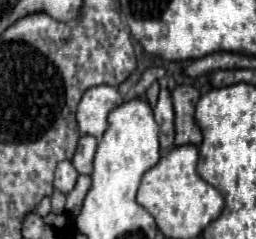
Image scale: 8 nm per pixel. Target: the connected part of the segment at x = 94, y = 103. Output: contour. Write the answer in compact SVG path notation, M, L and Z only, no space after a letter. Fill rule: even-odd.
M94 86L86 90L76 112L80 134L90 134L100 138L108 126L106 120L108 112L116 108L120 102L122 102L120 94L112 86Z

